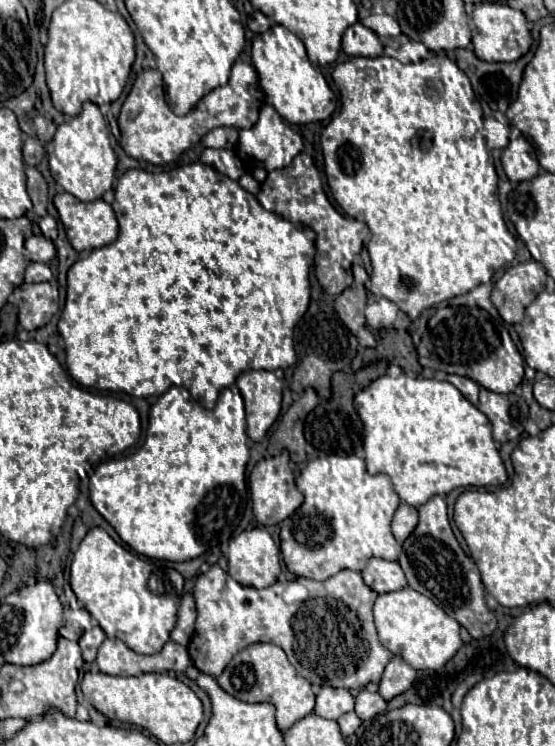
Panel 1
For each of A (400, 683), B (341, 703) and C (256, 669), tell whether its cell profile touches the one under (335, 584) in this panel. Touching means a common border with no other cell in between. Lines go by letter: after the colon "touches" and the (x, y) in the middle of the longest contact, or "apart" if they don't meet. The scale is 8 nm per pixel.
A: touches (384, 669)
B: touches (334, 687)
C: touches (285, 655)

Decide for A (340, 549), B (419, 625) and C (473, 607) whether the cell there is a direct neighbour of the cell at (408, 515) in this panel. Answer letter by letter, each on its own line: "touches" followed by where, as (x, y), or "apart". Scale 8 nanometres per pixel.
A: touches (391, 525)
B: apart
C: touches (415, 526)

